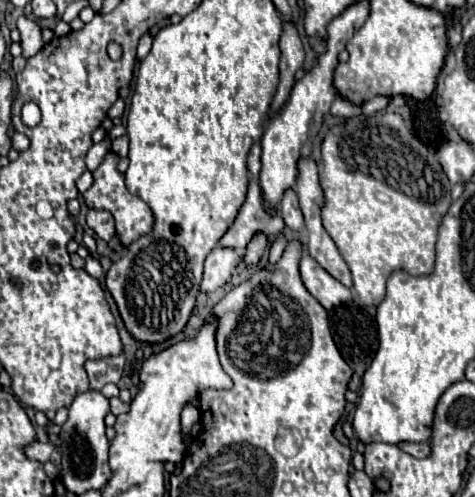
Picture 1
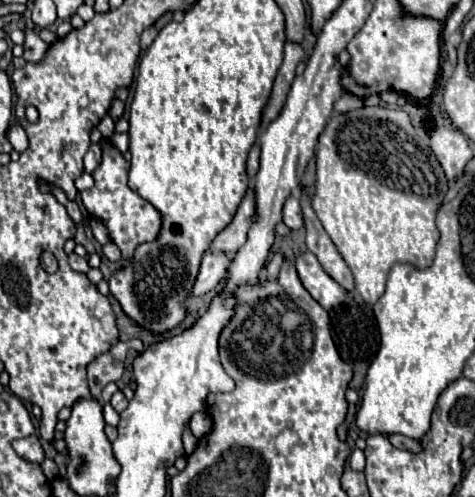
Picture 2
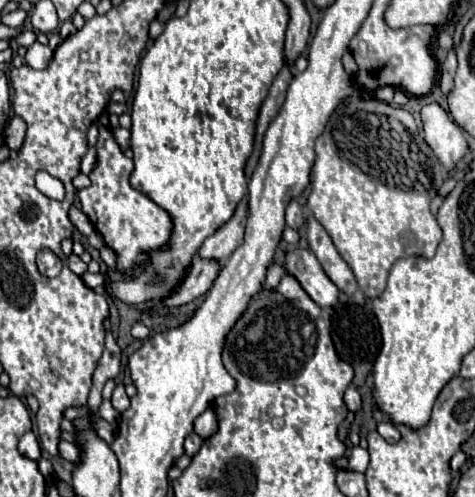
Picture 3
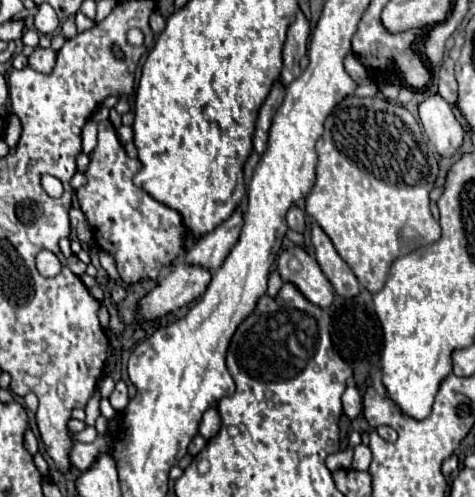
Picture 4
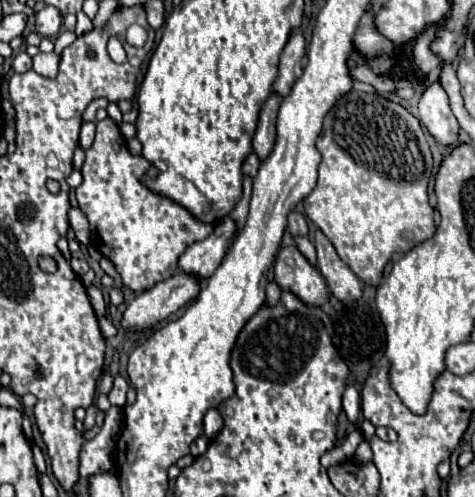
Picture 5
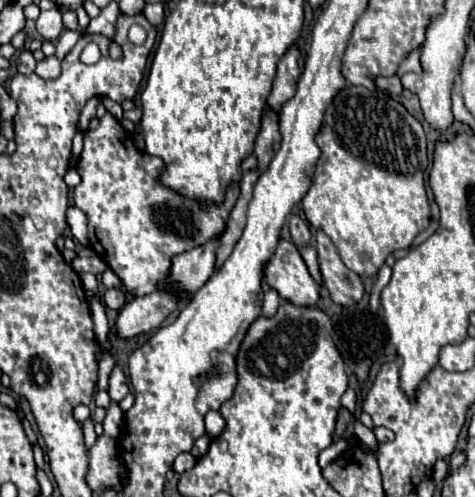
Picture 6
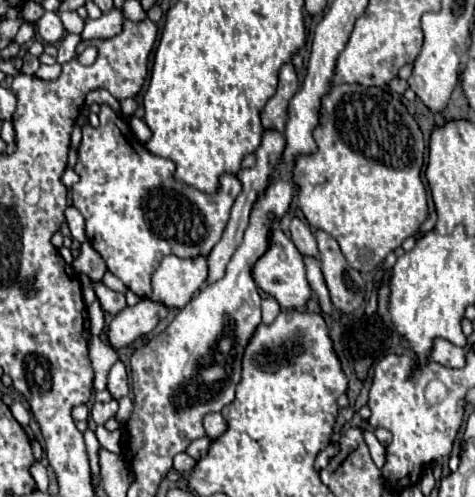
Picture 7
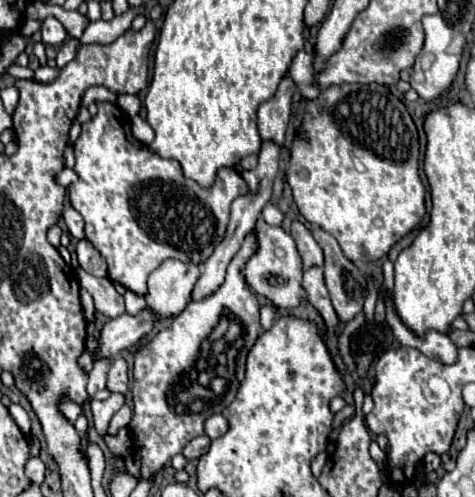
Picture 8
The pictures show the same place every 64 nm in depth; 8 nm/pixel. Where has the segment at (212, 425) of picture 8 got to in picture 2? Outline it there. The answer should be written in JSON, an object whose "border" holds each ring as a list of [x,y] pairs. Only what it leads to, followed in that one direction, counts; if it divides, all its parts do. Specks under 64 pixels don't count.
{"border":[[[196,412],[190,420],[190,430],[196,438],[206,436],[212,430],[212,424],[208,424],[208,414],[206,412]]]}

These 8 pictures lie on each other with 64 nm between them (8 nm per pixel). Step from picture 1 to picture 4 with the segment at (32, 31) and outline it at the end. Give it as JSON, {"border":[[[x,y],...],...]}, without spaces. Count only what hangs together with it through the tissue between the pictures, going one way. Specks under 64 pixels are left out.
{"border":[[[36,48],[34,54],[28,58],[30,68],[40,72],[40,74],[52,74],[52,68],[56,66],[56,52],[54,50],[44,50],[44,48]]]}

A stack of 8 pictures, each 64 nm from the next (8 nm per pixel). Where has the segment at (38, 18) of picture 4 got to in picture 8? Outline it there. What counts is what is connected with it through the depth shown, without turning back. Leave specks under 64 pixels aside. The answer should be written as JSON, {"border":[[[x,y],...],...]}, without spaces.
{"border":[[[46,18],[42,22],[42,28],[40,28],[40,40],[42,44],[46,46],[62,46],[66,42],[68,34],[66,34],[66,28],[56,20],[56,18]]]}

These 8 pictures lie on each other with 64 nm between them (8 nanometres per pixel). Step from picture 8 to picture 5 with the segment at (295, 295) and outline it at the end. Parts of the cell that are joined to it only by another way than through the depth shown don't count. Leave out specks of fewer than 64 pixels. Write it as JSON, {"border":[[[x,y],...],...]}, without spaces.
{"border":[[[284,246],[276,254],[274,282],[280,286],[280,290],[292,292],[308,306],[322,306],[328,302],[324,278],[314,266],[308,264],[296,246]]]}

